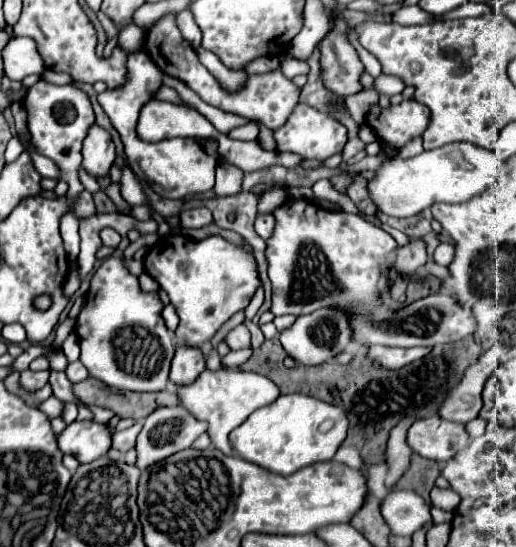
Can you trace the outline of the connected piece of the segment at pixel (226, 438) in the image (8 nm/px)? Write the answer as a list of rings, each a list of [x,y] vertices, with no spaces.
[[[206,369],[192,385],[178,387],[176,393],[180,397],[180,403],[196,419],[208,423],[208,435],[212,439],[212,445],[226,455],[234,455],[230,433],[236,427],[240,427],[250,413],[274,403],[274,399],[280,395],[280,389],[260,373],[246,373],[240,369],[220,369],[220,371]]]

